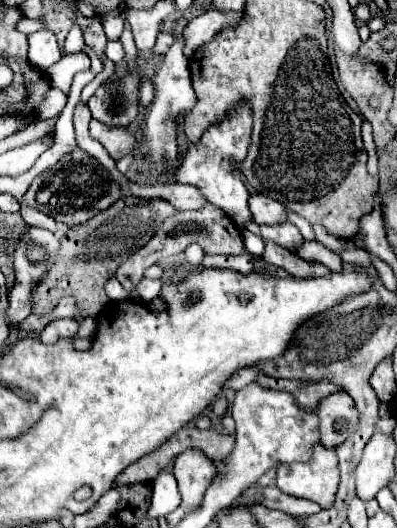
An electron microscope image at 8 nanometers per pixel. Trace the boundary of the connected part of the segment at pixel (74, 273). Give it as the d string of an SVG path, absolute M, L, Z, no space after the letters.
M121 197L113 207L97 213L83 225L71 227L61 239L57 257L49 263L43 281L33 291L33 313L45 315L53 311L61 297L73 295L85 317L97 317L101 309L109 303L103 289L105 281L113 271L137 249L141 249L155 233L157 227L177 209L165 199L141 199L141 197Z

